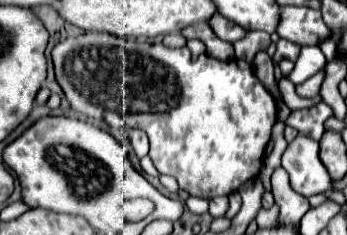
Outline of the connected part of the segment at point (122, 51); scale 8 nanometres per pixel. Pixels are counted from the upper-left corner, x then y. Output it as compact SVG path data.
M97 31L67 37L53 47L51 57L57 83L69 105L81 111L81 101L85 99L105 111L117 111L129 127L143 129L151 145L149 157L159 175L175 177L179 187L189 191L189 195L205 199L229 195L259 175L263 153L277 121L277 105L247 61L219 61L207 55L193 57L187 47L173 49L163 43L139 43Z

